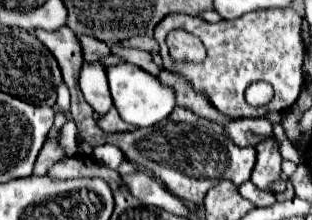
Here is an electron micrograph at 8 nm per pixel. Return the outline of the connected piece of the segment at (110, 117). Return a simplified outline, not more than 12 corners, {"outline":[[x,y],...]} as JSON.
{"outline":[[114,106],[97,120],[103,133],[135,131],[125,123]]}

